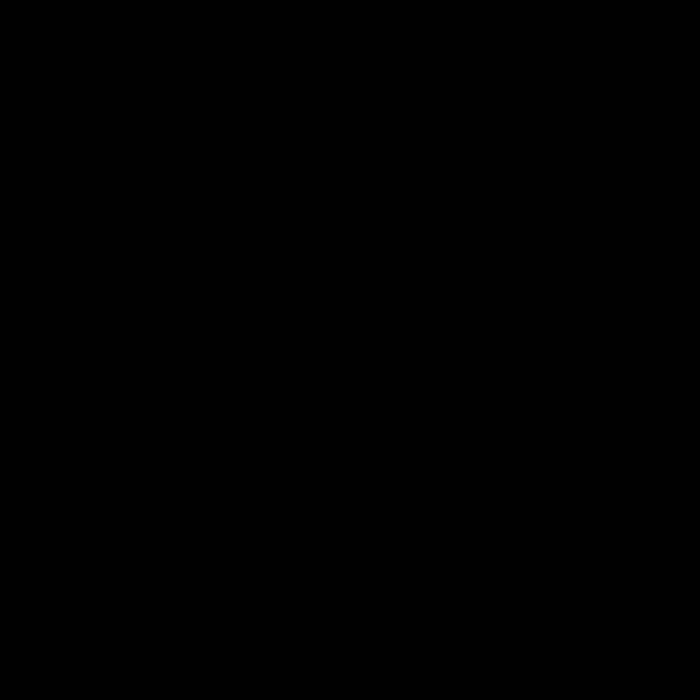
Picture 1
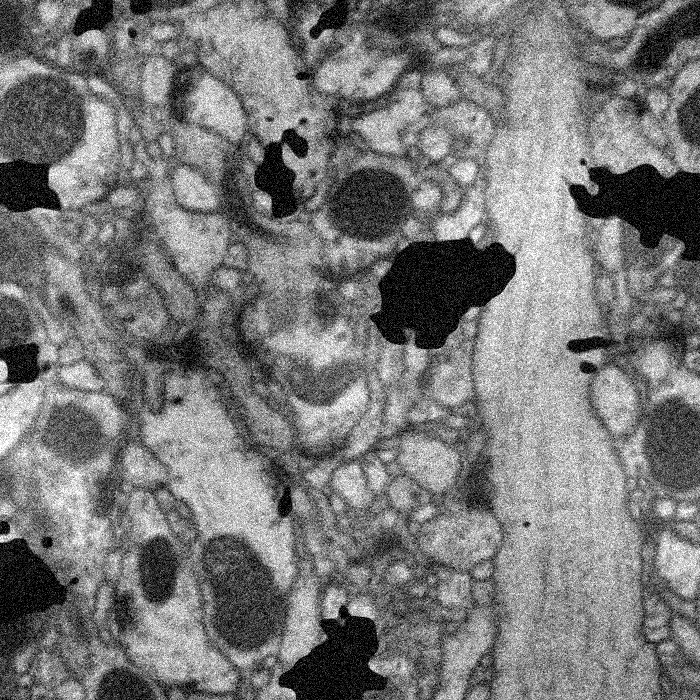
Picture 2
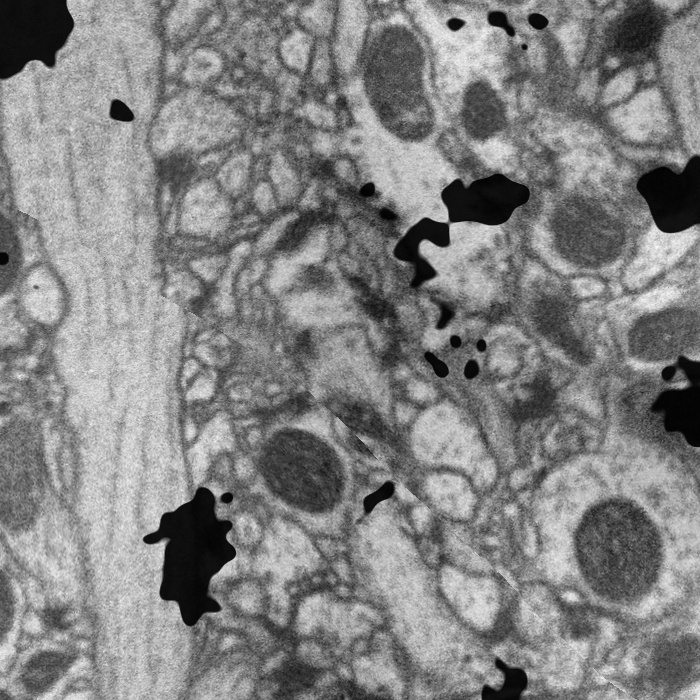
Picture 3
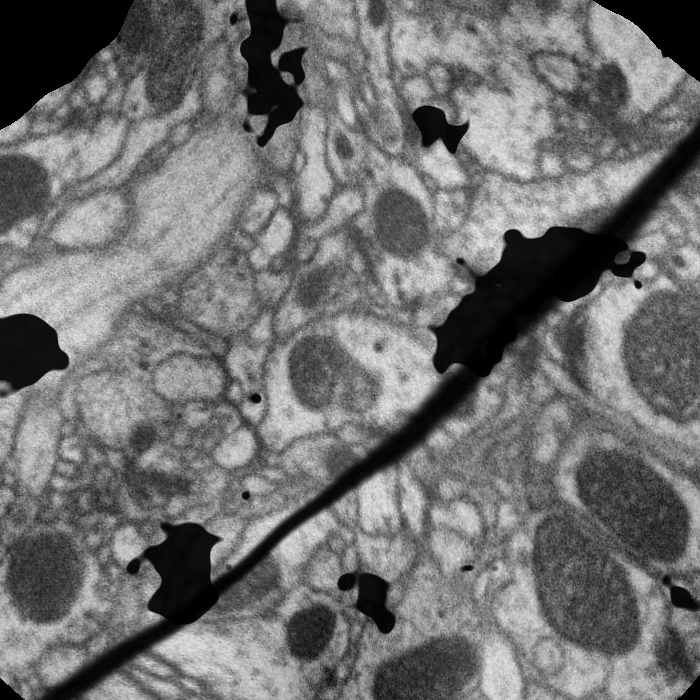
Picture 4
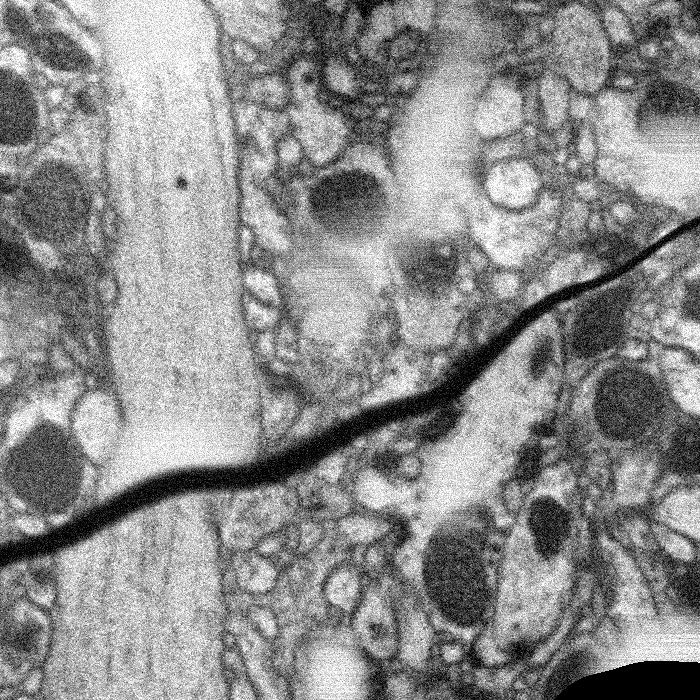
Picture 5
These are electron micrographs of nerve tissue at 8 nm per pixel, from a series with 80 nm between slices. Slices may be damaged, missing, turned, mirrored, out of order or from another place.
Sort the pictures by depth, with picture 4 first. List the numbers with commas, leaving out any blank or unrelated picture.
4, 2, 3, 5

